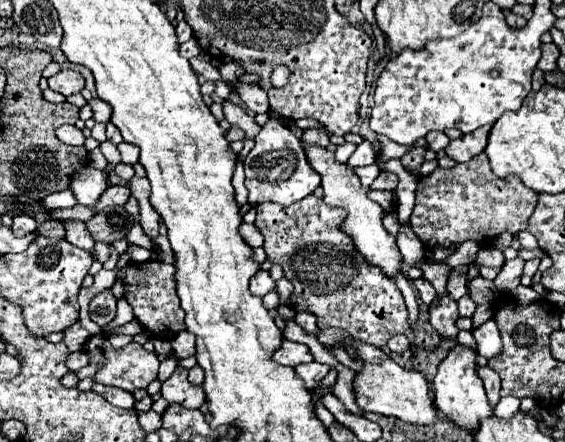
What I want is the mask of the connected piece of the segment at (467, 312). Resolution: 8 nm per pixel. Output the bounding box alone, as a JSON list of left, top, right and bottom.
[459,295,477,317]

